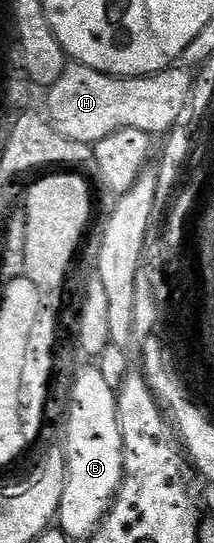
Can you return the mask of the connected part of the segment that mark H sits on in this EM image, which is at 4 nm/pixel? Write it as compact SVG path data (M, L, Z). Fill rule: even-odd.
M70 63L60 75L60 79L56 79L56 83L49 86L45 112L50 124L56 131L60 131L60 135L89 146L121 129L165 135L179 124L180 118L185 114L191 88L192 73L186 67L171 67L150 77L111 77L110 74L90 69L87 65Z

